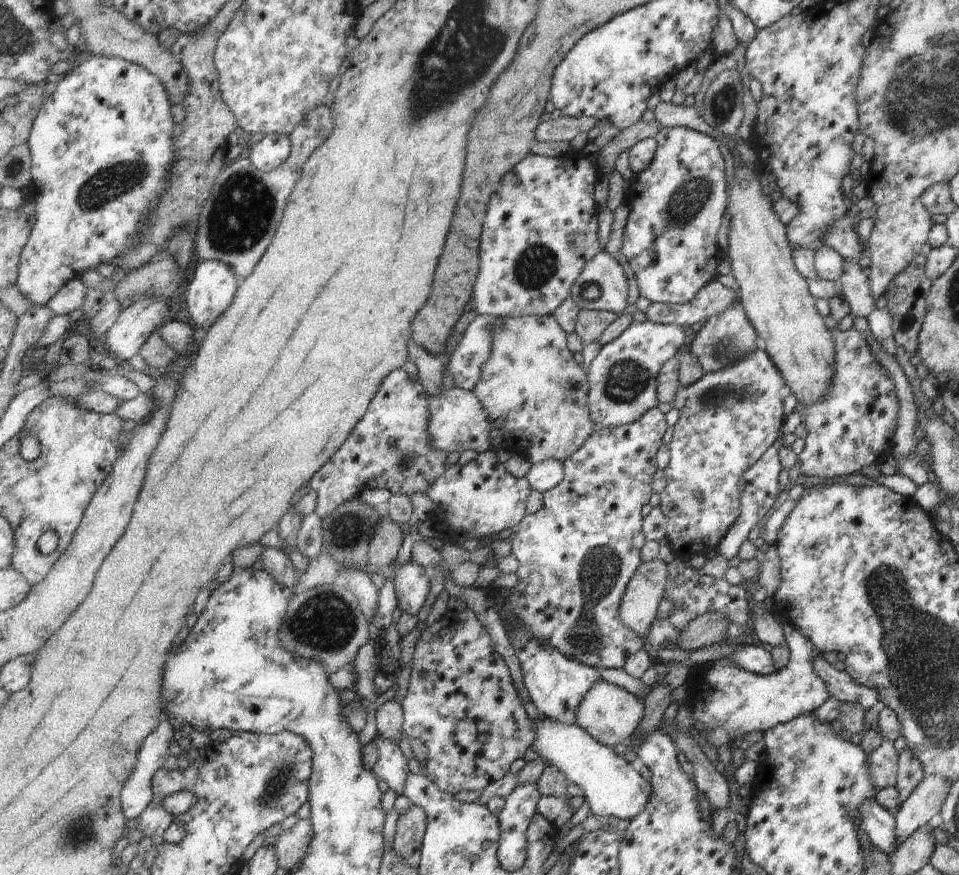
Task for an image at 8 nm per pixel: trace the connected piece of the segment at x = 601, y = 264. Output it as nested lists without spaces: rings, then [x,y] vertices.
[[[603,251],[583,268],[570,297],[581,309],[611,311],[622,314],[627,308],[629,284],[621,264]]]

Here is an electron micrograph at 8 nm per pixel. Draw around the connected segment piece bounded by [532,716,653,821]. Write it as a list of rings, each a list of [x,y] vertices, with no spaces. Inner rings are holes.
[[[543,716],[541,722],[534,724],[538,739],[532,747],[541,758],[547,758],[549,765],[559,768],[570,782],[584,791],[589,802],[590,813],[605,821],[608,816],[621,820],[633,820],[650,803],[653,786],[638,772],[638,764],[631,763],[624,755],[613,753],[613,748],[595,740],[590,732],[581,726],[563,724]]]

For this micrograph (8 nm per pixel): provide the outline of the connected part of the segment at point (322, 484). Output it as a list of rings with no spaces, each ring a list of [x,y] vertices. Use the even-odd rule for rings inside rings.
[[[397,369],[391,372],[383,380],[381,390],[370,404],[370,410],[357,424],[350,438],[333,455],[333,458],[311,478],[310,488],[319,494],[316,513],[325,520],[341,504],[355,499],[365,489],[384,488],[391,495],[405,495],[409,498],[415,493],[427,494],[431,490],[431,486],[435,484],[435,480],[439,480],[450,467],[449,464],[445,465],[449,454],[437,450],[431,440],[430,424],[431,406],[428,390],[419,379],[411,380],[405,370]]]

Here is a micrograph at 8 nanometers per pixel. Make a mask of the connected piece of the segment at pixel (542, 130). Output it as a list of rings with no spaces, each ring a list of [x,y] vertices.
[[[554,114],[548,121],[542,122],[536,131],[536,140],[541,142],[554,143],[557,141],[572,142],[577,134],[588,132],[597,126],[599,122],[595,117],[568,117]]]

